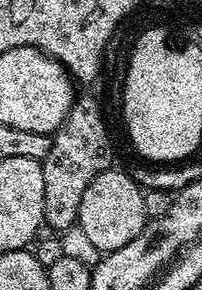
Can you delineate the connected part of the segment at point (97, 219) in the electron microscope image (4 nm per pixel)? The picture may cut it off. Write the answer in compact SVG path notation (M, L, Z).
M119 167L108 169L86 187L86 195L82 195L82 207L78 224L84 234L90 238L100 254L113 253L118 247L126 247L130 239L134 239L143 231L150 218L146 215L146 206L142 203L144 189L131 172L123 173Z

